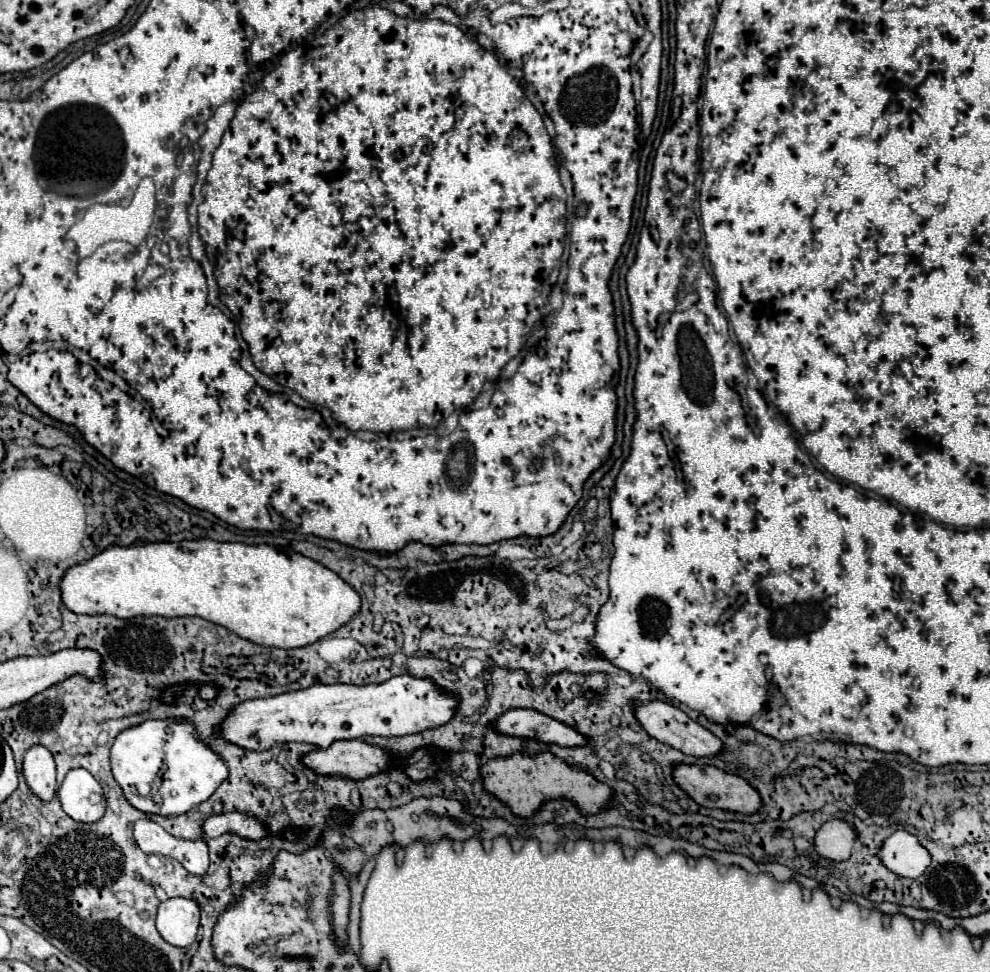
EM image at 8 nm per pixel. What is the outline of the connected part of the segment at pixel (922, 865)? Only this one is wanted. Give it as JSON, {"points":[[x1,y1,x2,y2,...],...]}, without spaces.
{"points":[[899,829,885,839,879,857,889,871,909,879,923,875,931,863,931,853,927,851,927,847,919,843,917,835,905,829]]}

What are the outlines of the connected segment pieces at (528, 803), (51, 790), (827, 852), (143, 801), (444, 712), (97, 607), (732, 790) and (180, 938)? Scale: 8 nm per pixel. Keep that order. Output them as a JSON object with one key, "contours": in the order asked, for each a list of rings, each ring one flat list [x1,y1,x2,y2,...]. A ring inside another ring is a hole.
{"contours":[[[541,751,535,755,515,753,509,757,495,757,489,759,479,767,483,787,489,795,503,801,513,815,517,817,533,817,545,801,551,799,569,799,583,811,583,815,595,815,595,811,603,811,607,803,611,803,611,787,595,779,585,769,573,769,567,761,555,757,549,751]],[[35,745,25,753,23,777,31,793,37,795,41,801,51,801,55,797,57,793,55,761,53,761,53,755,45,747]],[[827,821,815,835,815,849,829,861,845,861,855,845,855,827,847,821]],[[145,721,143,725,125,729,117,735,111,747,111,771,119,787,123,789,129,805,139,809,145,815,161,815,161,817,177,817,187,813,191,807,203,803,213,795,213,791,227,777,227,765,201,741,193,735,193,725,187,721]],[[405,673,379,685,313,685,293,693,239,703,217,729,227,743,235,743,247,751,267,751,275,743,287,741,303,741,327,749,339,739,361,739,365,735,395,737,435,729,449,723,457,709,459,697,455,693,431,679]],[[213,539,109,547,93,559,71,567,65,573,61,581,61,597,67,609,85,615,109,613,119,619,133,619,139,615,197,615,201,619,223,625,225,629,251,643,279,649,311,645,349,623,361,609,361,597,351,585,347,585,331,569,303,557,301,553,285,551,273,545,217,543]],[[679,763,673,767,673,779,675,783,699,805,723,809,723,811,735,811,735,813,755,813,759,809,761,797,759,793,739,775,725,773,723,769,717,769,713,765,685,765]],[[173,897,161,901,157,913,159,935,173,947,189,947,187,941,193,941,199,929,200,911,193,899]]]}

